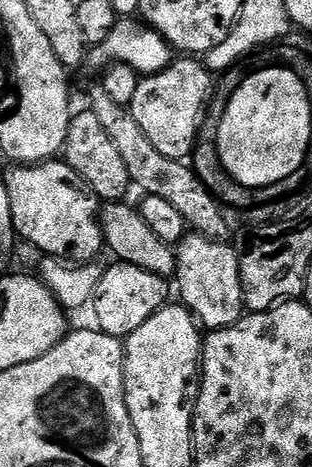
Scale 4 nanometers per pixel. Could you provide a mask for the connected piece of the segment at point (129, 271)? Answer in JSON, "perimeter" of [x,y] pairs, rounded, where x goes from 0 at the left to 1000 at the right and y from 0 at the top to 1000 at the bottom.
{"perimeter":[[[381,559],[362,565],[362,572],[333,572],[333,591],[314,602],[314,619],[295,634],[288,666],[308,672],[304,698],[317,707],[394,730],[417,713],[429,713],[429,704],[446,704],[462,690],[481,687],[481,679],[494,679],[506,662],[529,657],[542,647],[545,606],[529,591],[468,585],[468,576],[442,576],[442,567]]]}

